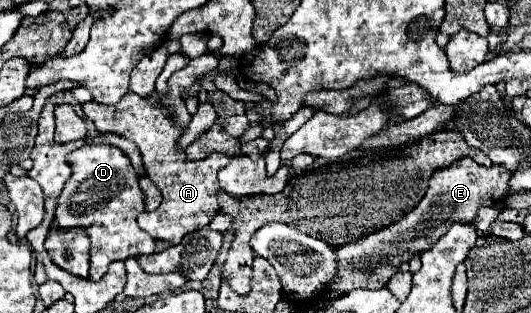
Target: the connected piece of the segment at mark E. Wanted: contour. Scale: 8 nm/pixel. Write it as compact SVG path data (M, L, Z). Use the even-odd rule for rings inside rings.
M463 157L449 167L437 169L429 179L425 197L403 219L363 239L339 247L337 251L339 281L333 281L327 287L327 291L349 293L353 289L385 287L387 281L395 275L399 263L405 263L409 261L409 257L435 245L435 241L439 241L439 237L443 237L449 231L453 221L471 223L481 205L497 205L497 201L501 201L509 189L509 179L511 179L511 171L499 165L491 165L491 167L479 165L471 157Z

